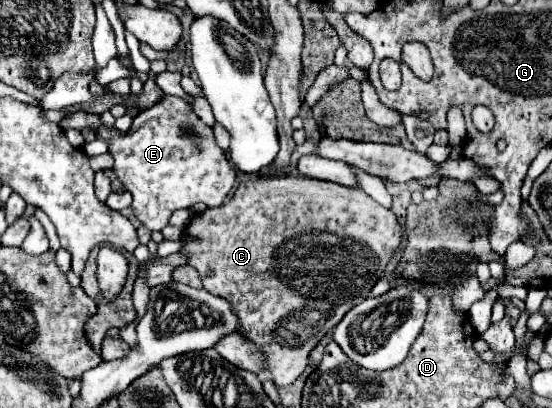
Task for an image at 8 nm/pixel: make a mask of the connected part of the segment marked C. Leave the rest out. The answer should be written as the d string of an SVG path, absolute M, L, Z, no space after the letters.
M261 177L257 181L243 181L225 205L215 207L215 209L205 209L203 213L197 213L185 229L185 235L181 239L185 243L185 247L183 247L181 253L187 255L189 265L197 269L205 291L209 291L215 297L225 297L227 301L233 303L235 313L239 313L239 319L243 323L241 333L247 335L247 339L259 343L261 351L267 355L267 363L271 363L269 375L273 377L275 385L285 387L285 385L295 383L297 377L305 371L305 367L309 365L309 355L315 349L315 345L321 341L321 337L331 333L331 329L339 323L339 319L345 317L347 311L351 311L355 305L359 305L359 301L369 297L369 293L373 289L371 281L381 279L387 263L391 261L397 247L401 245L401 233L403 233L403 229L401 229L395 213L381 207L379 203L375 203L361 189L347 189L347 187L329 183L329 181L319 181L319 179L309 179L309 177L281 177L281 179Z

